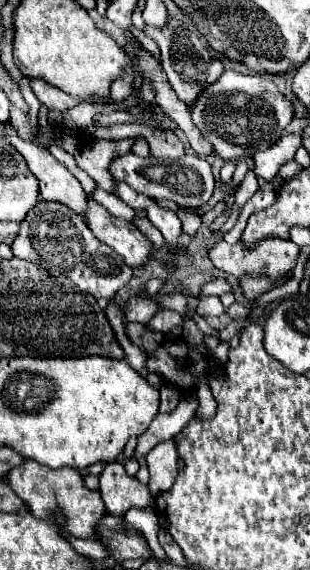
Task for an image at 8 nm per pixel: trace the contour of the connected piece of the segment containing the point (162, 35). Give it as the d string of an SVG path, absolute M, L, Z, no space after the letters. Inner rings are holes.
M170 19L168 25L164 29L154 29L154 27L146 27L146 35L160 47L162 53L162 67L168 75L168 81L172 85L172 89L176 91L178 99L184 101L188 107L194 105L194 101L200 97L200 93L212 85L214 81L220 79L220 75L224 73L222 63L202 45L200 37L192 31L192 27L188 25L188 21L184 19Z

